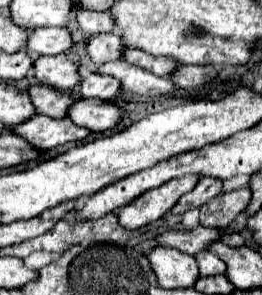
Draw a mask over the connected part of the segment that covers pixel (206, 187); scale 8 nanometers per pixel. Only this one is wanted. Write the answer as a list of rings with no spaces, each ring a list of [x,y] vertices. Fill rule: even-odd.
[[[202,177],[202,181],[186,195],[180,197],[180,201],[172,207],[172,213],[182,215],[184,211],[192,209],[192,207],[200,207],[204,205],[208,199],[212,199],[214,195],[218,195],[222,191],[222,179],[214,179],[214,177]]]

